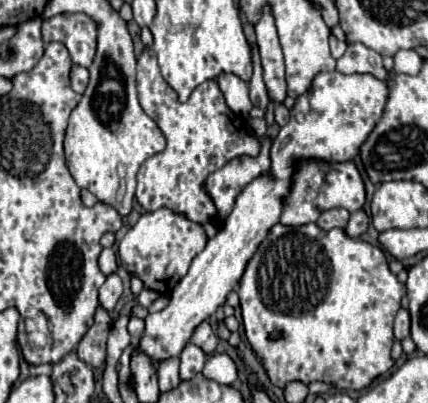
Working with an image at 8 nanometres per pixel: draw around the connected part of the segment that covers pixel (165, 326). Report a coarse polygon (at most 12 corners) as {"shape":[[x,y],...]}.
{"shape":[[313,78],[139,352],[179,356],[279,222],[295,162],[357,156],[389,88]]}

